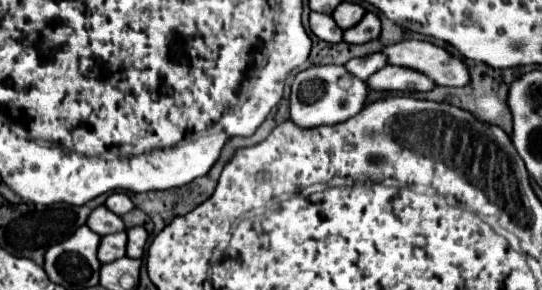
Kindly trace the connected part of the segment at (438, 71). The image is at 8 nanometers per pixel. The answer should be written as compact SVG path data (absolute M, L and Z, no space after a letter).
M404 40L382 48L390 66L402 66L426 74L436 86L466 86L470 80L462 60L426 40Z

